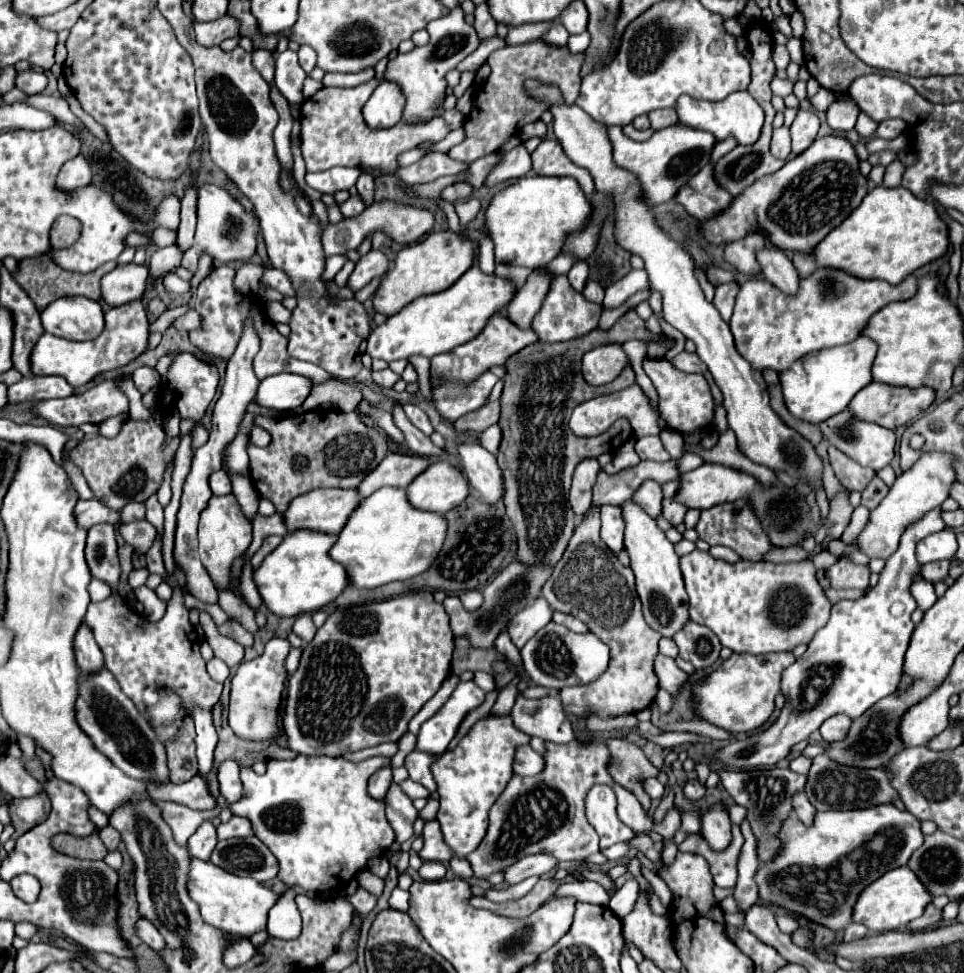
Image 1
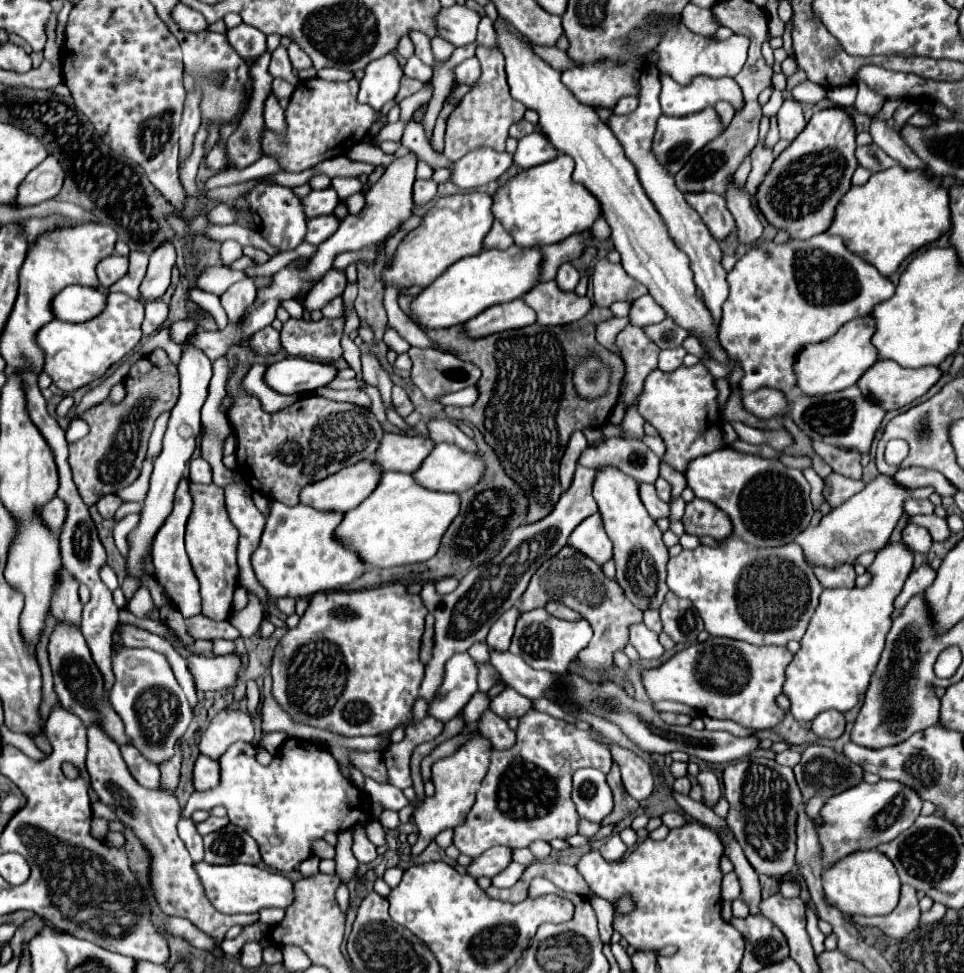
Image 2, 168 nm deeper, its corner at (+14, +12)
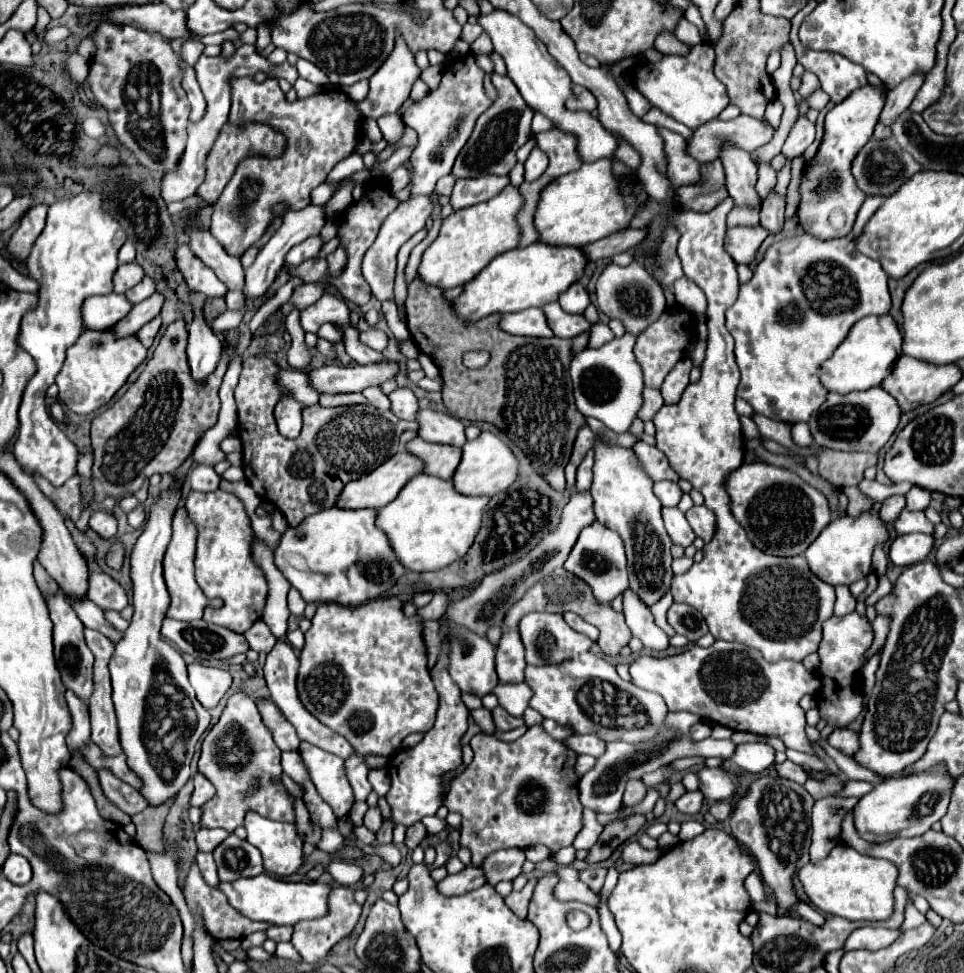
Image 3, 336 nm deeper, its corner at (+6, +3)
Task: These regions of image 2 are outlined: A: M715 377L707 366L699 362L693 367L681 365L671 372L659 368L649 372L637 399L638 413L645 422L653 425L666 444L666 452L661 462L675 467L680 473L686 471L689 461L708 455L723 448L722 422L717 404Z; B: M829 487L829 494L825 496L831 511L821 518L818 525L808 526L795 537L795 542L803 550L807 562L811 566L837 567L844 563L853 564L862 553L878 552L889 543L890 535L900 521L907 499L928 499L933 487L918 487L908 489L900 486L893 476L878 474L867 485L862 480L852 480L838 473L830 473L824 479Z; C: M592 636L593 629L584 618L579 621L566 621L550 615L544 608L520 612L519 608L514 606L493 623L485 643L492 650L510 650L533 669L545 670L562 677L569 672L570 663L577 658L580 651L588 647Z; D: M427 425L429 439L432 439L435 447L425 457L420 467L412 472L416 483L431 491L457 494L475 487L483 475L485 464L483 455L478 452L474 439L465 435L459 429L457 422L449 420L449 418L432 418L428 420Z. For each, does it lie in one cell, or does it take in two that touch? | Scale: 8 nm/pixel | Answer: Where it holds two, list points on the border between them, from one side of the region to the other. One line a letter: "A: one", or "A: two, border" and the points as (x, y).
A: one
B: two, border (865, 484), (859, 491), (832, 509)
C: two, border (521, 612), (515, 622), (509, 649)
D: two, border (435, 444), (447, 442), (466, 451), (477, 451)

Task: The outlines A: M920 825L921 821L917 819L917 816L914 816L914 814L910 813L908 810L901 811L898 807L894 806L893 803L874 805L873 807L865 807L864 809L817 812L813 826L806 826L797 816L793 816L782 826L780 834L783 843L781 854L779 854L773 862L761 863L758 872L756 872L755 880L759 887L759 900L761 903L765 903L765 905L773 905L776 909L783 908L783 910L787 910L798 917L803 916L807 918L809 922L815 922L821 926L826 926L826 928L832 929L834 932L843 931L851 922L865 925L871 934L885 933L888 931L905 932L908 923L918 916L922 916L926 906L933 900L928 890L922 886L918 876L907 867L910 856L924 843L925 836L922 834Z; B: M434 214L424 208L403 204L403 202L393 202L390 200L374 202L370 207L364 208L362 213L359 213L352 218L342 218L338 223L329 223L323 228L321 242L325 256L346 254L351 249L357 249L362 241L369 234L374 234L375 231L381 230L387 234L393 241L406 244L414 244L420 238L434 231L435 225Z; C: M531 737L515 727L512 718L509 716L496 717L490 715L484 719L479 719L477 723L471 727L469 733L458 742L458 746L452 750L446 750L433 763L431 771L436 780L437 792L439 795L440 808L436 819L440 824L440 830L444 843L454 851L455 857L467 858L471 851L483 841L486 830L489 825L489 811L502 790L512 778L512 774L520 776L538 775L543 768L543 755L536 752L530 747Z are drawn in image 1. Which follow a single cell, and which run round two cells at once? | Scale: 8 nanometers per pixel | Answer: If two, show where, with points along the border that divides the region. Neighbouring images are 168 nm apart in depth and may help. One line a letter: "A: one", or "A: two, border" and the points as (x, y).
A: two, border (906, 865), (887, 870), (874, 879), (857, 896), (850, 915), (852, 921)
B: one
C: two, border (528, 744), (522, 744), (515, 750), (511, 762), (513, 773)

